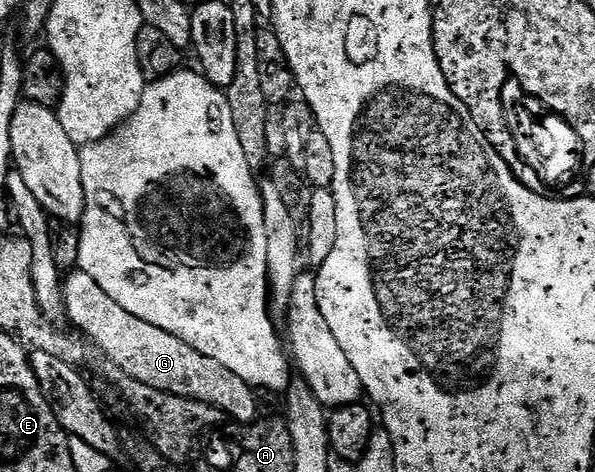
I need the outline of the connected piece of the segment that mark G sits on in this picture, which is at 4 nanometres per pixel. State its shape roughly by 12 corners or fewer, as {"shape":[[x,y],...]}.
{"shape":[[66,273],[68,324],[126,377],[258,420],[254,386]]}

